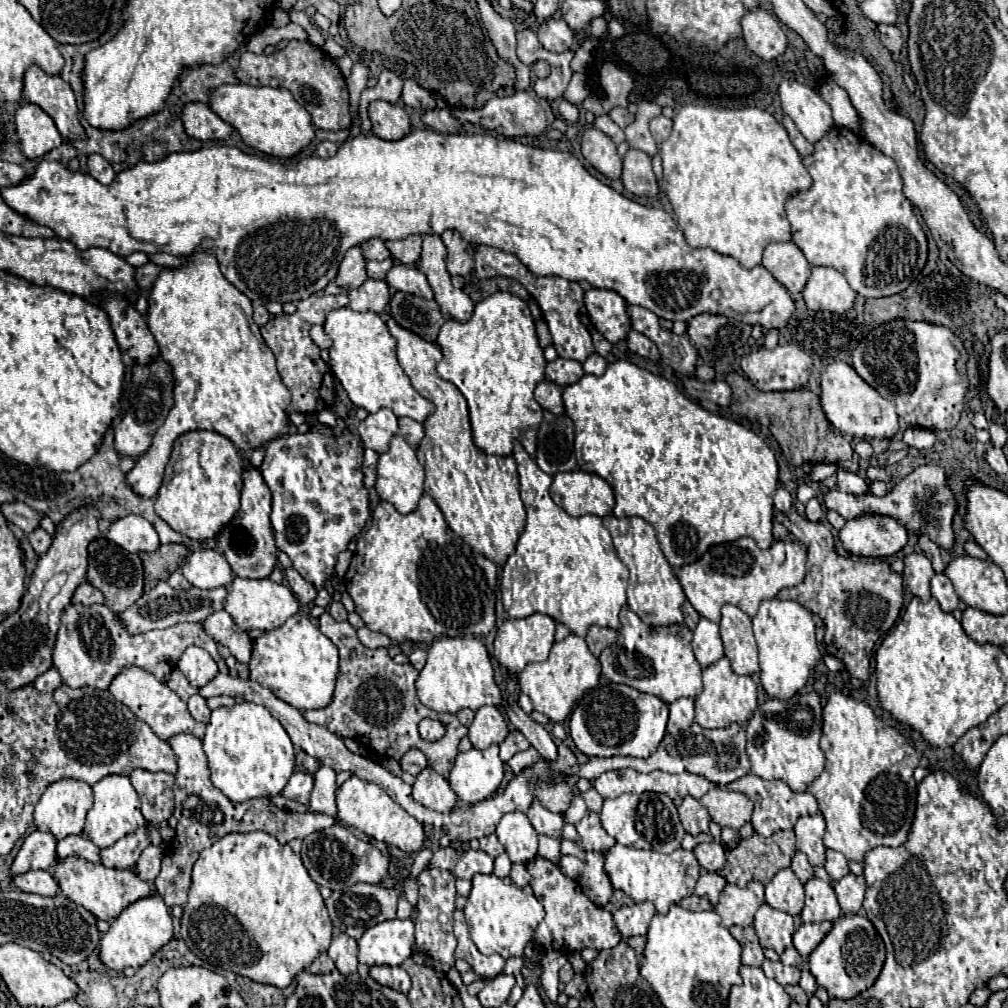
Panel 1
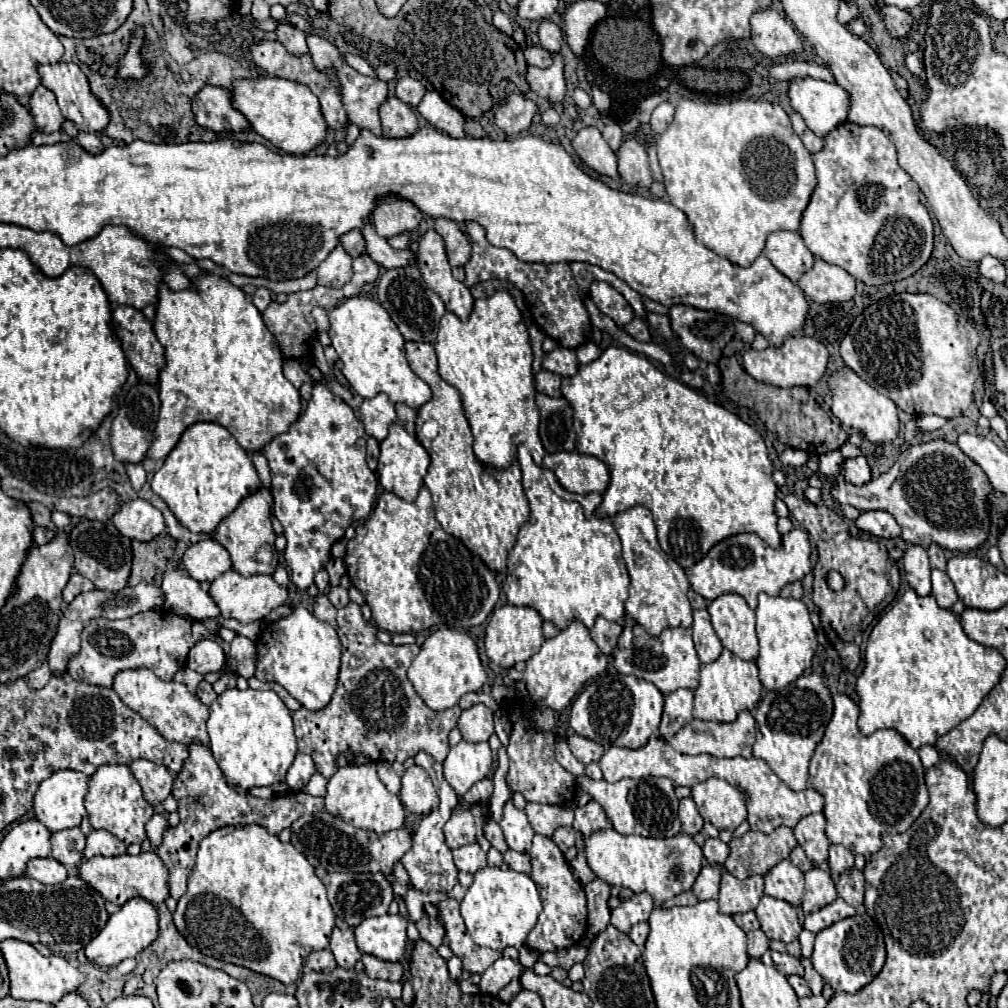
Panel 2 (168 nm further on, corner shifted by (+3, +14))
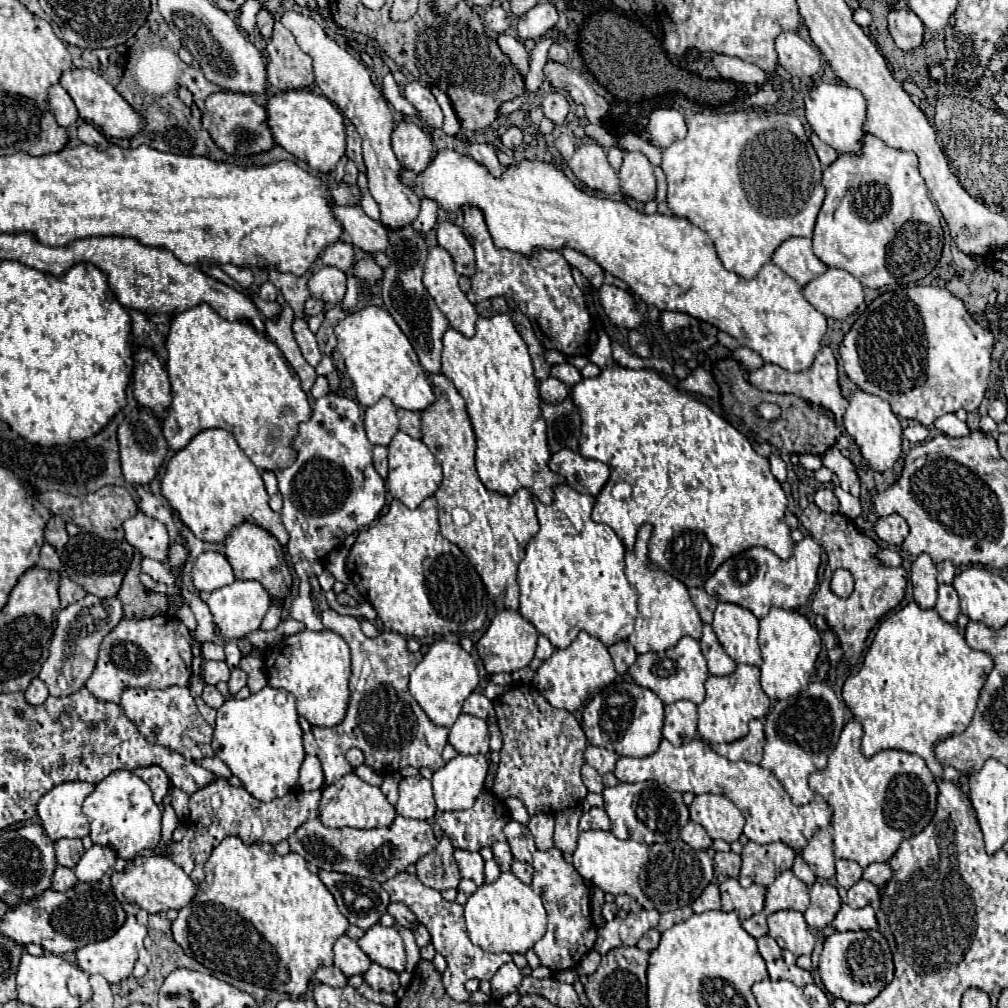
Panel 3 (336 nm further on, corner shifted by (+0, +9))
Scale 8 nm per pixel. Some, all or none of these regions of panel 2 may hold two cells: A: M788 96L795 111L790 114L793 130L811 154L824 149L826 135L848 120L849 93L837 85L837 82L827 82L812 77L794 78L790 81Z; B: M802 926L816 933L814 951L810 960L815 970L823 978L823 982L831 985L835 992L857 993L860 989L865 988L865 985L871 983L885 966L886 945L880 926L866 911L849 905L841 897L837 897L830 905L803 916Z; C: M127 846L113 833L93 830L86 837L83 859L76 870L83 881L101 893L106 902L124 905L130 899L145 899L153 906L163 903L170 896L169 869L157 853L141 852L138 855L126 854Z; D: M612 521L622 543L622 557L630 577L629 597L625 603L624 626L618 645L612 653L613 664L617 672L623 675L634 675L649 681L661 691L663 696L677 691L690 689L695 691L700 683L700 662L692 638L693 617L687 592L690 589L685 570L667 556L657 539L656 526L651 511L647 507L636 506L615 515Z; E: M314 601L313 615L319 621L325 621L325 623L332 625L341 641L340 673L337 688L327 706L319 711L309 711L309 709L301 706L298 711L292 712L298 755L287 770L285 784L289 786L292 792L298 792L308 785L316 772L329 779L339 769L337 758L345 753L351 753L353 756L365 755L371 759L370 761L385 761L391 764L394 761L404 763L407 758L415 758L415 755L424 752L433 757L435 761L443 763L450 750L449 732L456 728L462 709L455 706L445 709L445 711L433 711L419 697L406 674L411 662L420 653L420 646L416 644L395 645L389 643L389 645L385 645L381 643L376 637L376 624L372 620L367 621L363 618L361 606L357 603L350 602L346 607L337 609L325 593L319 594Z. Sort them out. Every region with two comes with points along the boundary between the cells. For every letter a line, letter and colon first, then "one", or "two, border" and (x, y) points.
A: two, border (795, 112), (819, 137), (823, 138)
B: two, border (860, 910), (855, 915), (833, 922), (816, 934)
C: two, border (125, 854), (116, 856), (98, 855), (82, 861)
D: two, border (624, 628), (634, 623), (639, 624), (652, 636), (656, 636), (668, 626), (690, 628)
E: two, border (298, 753), (308, 754), (315, 765), (316, 771)

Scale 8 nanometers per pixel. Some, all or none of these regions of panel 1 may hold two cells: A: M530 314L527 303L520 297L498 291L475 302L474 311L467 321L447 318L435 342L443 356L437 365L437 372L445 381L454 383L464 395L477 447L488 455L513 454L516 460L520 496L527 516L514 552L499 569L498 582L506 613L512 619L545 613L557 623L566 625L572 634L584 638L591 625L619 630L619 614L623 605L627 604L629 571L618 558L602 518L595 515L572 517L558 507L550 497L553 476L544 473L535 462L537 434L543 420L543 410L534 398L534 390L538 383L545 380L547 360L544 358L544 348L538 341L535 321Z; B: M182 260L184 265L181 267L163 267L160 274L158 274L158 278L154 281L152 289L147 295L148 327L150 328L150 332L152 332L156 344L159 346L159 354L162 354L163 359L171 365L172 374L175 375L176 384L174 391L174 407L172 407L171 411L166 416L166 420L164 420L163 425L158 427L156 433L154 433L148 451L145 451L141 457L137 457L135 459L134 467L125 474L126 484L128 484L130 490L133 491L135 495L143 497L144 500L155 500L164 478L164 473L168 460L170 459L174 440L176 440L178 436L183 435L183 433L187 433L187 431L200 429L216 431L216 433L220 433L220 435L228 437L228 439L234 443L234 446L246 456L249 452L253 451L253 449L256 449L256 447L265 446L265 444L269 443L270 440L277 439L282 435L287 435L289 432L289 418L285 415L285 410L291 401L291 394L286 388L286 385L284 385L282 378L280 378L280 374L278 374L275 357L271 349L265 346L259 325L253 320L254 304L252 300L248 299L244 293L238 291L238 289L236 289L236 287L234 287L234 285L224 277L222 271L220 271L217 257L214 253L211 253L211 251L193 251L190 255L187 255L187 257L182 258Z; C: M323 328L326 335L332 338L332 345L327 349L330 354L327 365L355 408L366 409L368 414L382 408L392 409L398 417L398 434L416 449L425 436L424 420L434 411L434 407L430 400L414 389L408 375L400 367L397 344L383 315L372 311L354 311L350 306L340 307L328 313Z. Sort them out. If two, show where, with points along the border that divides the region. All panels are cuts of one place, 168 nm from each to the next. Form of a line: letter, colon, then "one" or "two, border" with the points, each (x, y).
A: two, border (513, 453), (512, 448), (517, 440), (534, 458)
B: one
C: two, border (398, 418), (406, 415), (423, 423)

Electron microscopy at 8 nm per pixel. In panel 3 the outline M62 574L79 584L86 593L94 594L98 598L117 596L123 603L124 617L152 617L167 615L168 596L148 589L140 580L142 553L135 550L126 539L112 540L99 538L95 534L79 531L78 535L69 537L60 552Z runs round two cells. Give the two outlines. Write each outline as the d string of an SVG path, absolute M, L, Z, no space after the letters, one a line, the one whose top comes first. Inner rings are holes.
M79 531L78 535L69 537L63 550L60 552L62 574L79 584L86 593L94 594L98 598L117 596L122 587L124 576L133 560L133 546L126 539L112 540L99 538L95 534Z
M135 550L132 563L117 594L117 598L123 603L125 618L167 615L169 609L168 596L148 589L140 580L140 575L143 573L142 560L142 553Z

